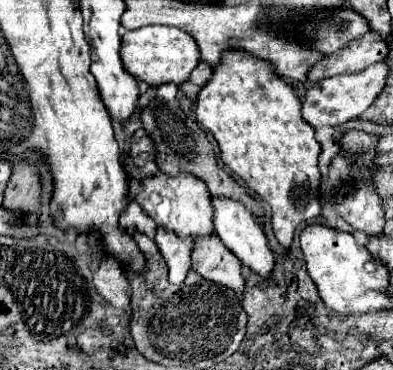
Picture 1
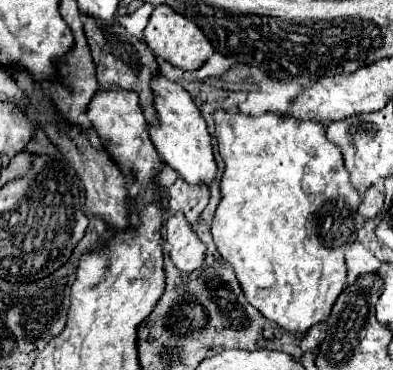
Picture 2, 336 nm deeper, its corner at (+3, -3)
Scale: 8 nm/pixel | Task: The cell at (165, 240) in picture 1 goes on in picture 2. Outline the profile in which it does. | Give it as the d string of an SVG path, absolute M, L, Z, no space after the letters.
M174 213L166 221L164 241L166 241L166 251L172 259L172 263L180 271L190 273L196 267L200 267L200 263L204 261L206 245L198 239L198 235L194 233L192 225L188 225L184 215Z

